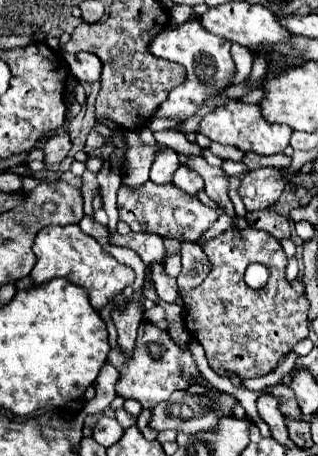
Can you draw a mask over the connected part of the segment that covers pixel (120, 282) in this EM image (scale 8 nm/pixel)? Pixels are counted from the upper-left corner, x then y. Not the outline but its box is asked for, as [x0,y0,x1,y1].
[31,225,135,309]

